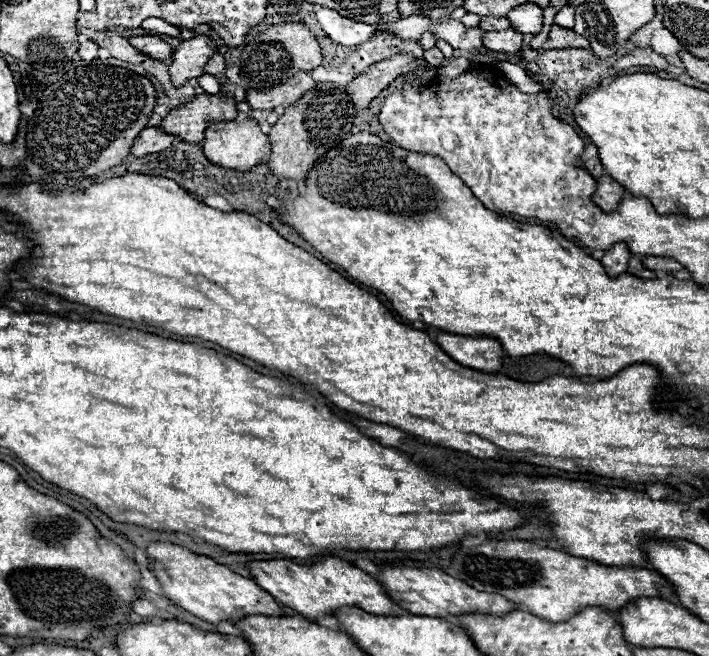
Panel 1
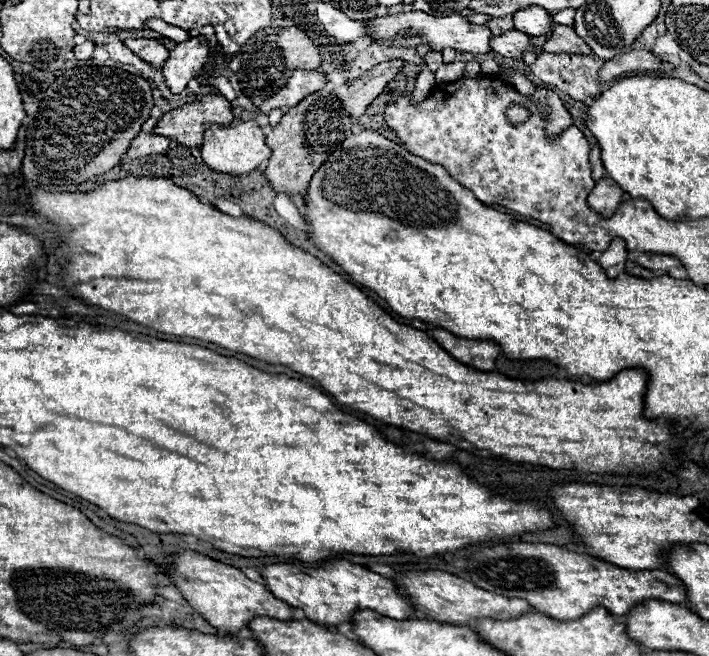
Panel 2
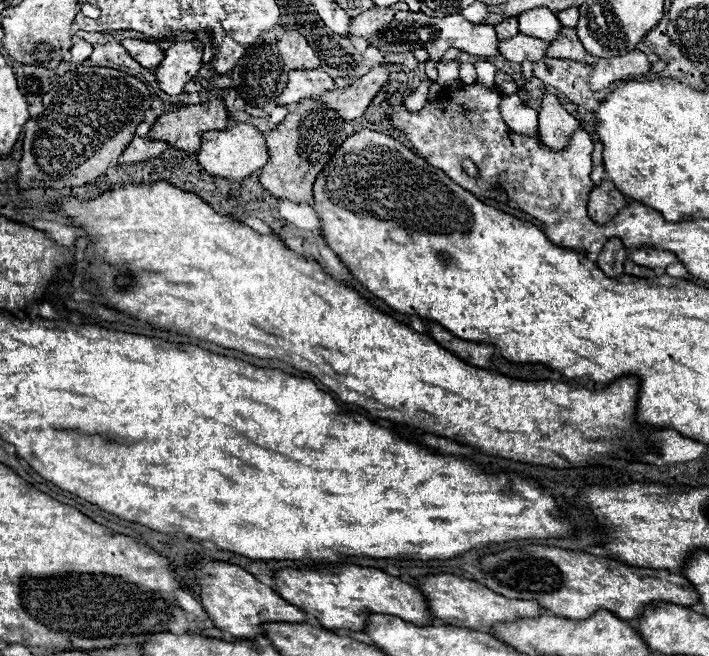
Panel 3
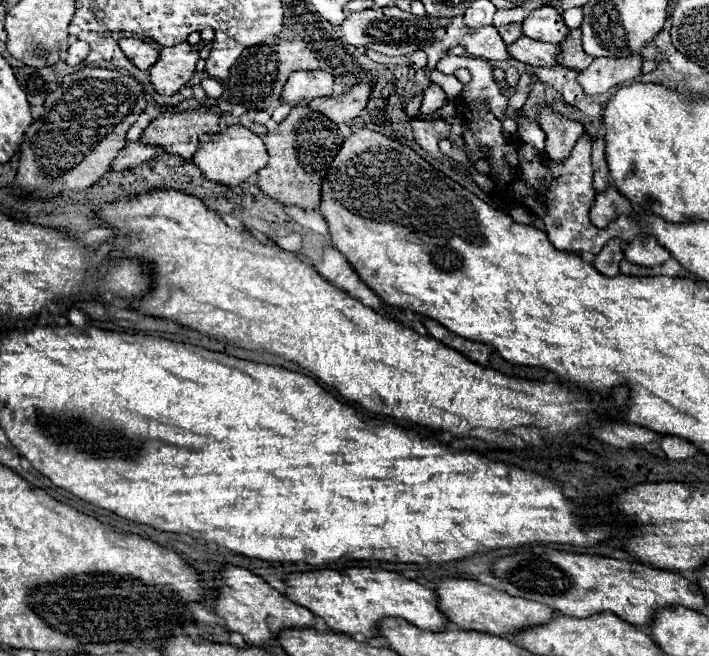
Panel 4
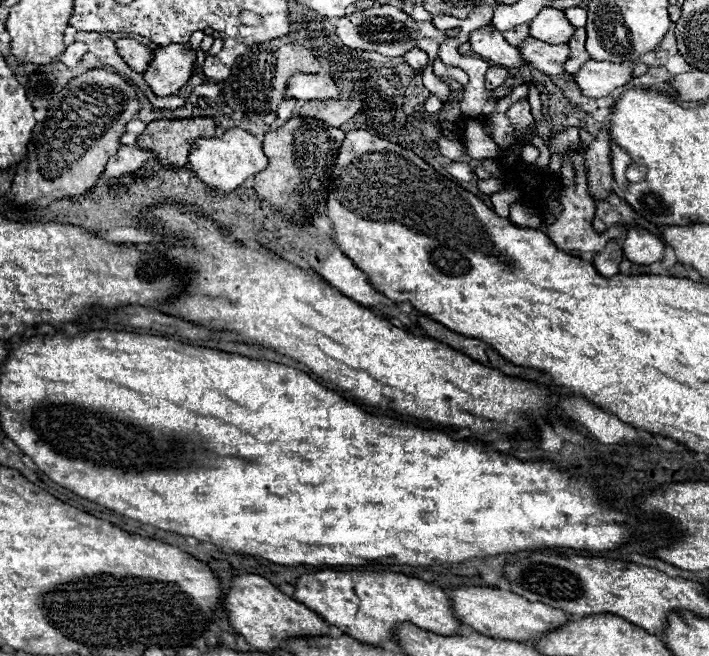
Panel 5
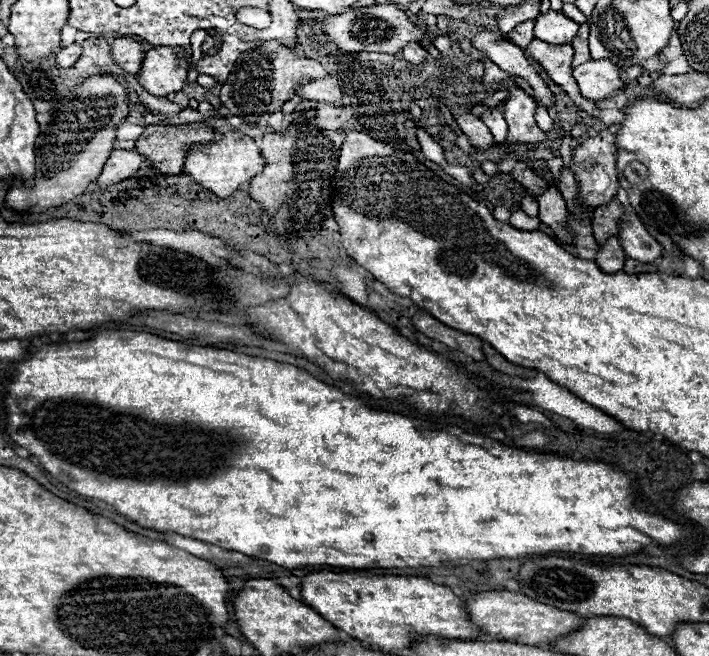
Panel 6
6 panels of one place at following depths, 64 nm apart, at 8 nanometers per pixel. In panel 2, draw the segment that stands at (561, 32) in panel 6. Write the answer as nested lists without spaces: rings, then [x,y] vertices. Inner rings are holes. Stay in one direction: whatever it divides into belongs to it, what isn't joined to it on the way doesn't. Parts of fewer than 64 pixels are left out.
[[[524,8],[520,12],[514,12],[514,28],[528,34],[528,36],[542,36],[552,32],[552,24],[548,18],[548,12],[544,8]]]

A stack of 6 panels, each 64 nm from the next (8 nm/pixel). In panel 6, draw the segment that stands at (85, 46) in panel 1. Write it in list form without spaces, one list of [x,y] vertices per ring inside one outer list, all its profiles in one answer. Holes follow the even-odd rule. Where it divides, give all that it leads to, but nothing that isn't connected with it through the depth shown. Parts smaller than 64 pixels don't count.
[[[70,44],[66,48],[62,48],[58,54],[56,54],[56,62],[62,66],[62,68],[70,68],[76,64],[76,60],[82,56],[82,46],[80,44]]]

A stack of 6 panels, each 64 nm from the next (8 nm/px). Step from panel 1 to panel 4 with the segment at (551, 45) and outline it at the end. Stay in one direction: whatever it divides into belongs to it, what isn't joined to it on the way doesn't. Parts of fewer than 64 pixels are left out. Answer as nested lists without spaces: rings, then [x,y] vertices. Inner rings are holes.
[[[570,28],[568,34],[566,34],[566,38],[558,46],[560,46],[560,52],[556,54],[556,62],[564,64],[568,68],[584,70],[594,60],[592,56],[588,56],[582,50],[582,32],[578,28]]]

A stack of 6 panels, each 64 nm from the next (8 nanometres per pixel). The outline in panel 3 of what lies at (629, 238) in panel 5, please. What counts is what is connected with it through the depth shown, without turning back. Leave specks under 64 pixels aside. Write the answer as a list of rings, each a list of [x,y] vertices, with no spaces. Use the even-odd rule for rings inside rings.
[[[638,248],[638,250],[630,250],[628,258],[634,264],[640,264],[644,268],[652,268],[652,270],[662,270],[670,264],[676,264],[678,258],[672,252],[660,252],[656,248]]]

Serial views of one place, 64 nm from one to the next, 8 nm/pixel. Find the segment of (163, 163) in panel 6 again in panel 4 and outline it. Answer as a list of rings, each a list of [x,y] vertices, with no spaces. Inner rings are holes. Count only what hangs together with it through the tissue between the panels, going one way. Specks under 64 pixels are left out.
[[[220,108],[186,110],[174,114],[160,114],[142,134],[144,144],[160,144],[162,152],[178,152],[178,156],[192,158],[198,150],[200,134],[220,132]]]

